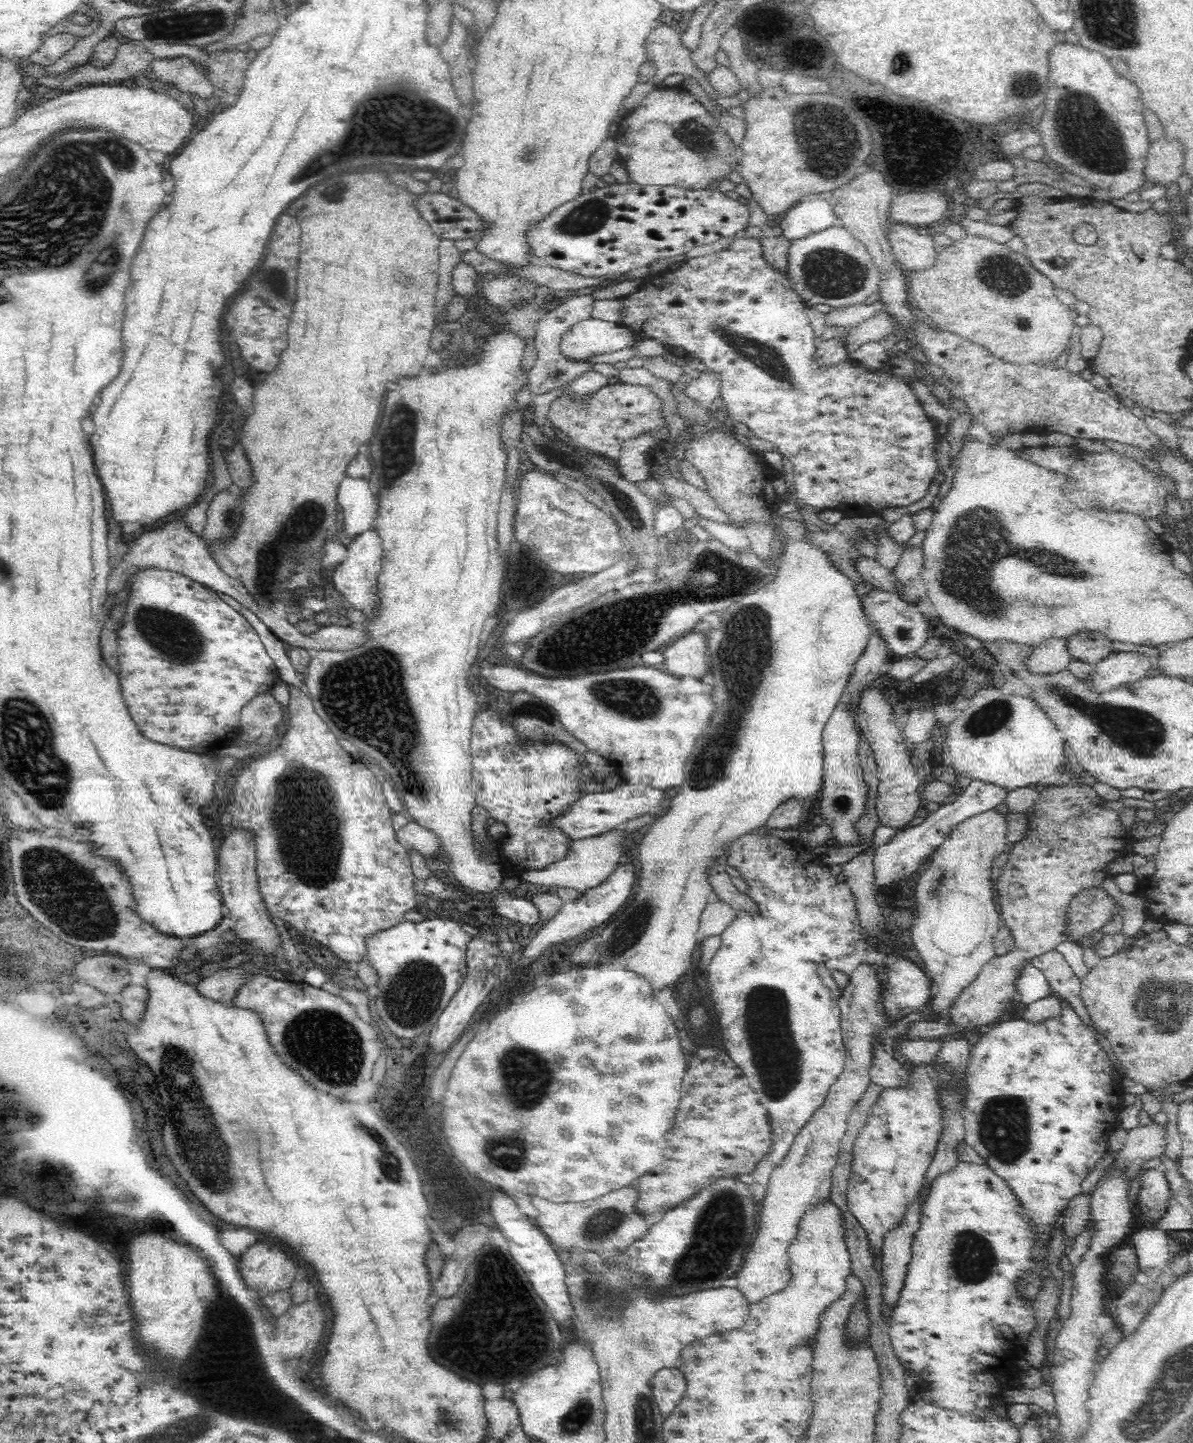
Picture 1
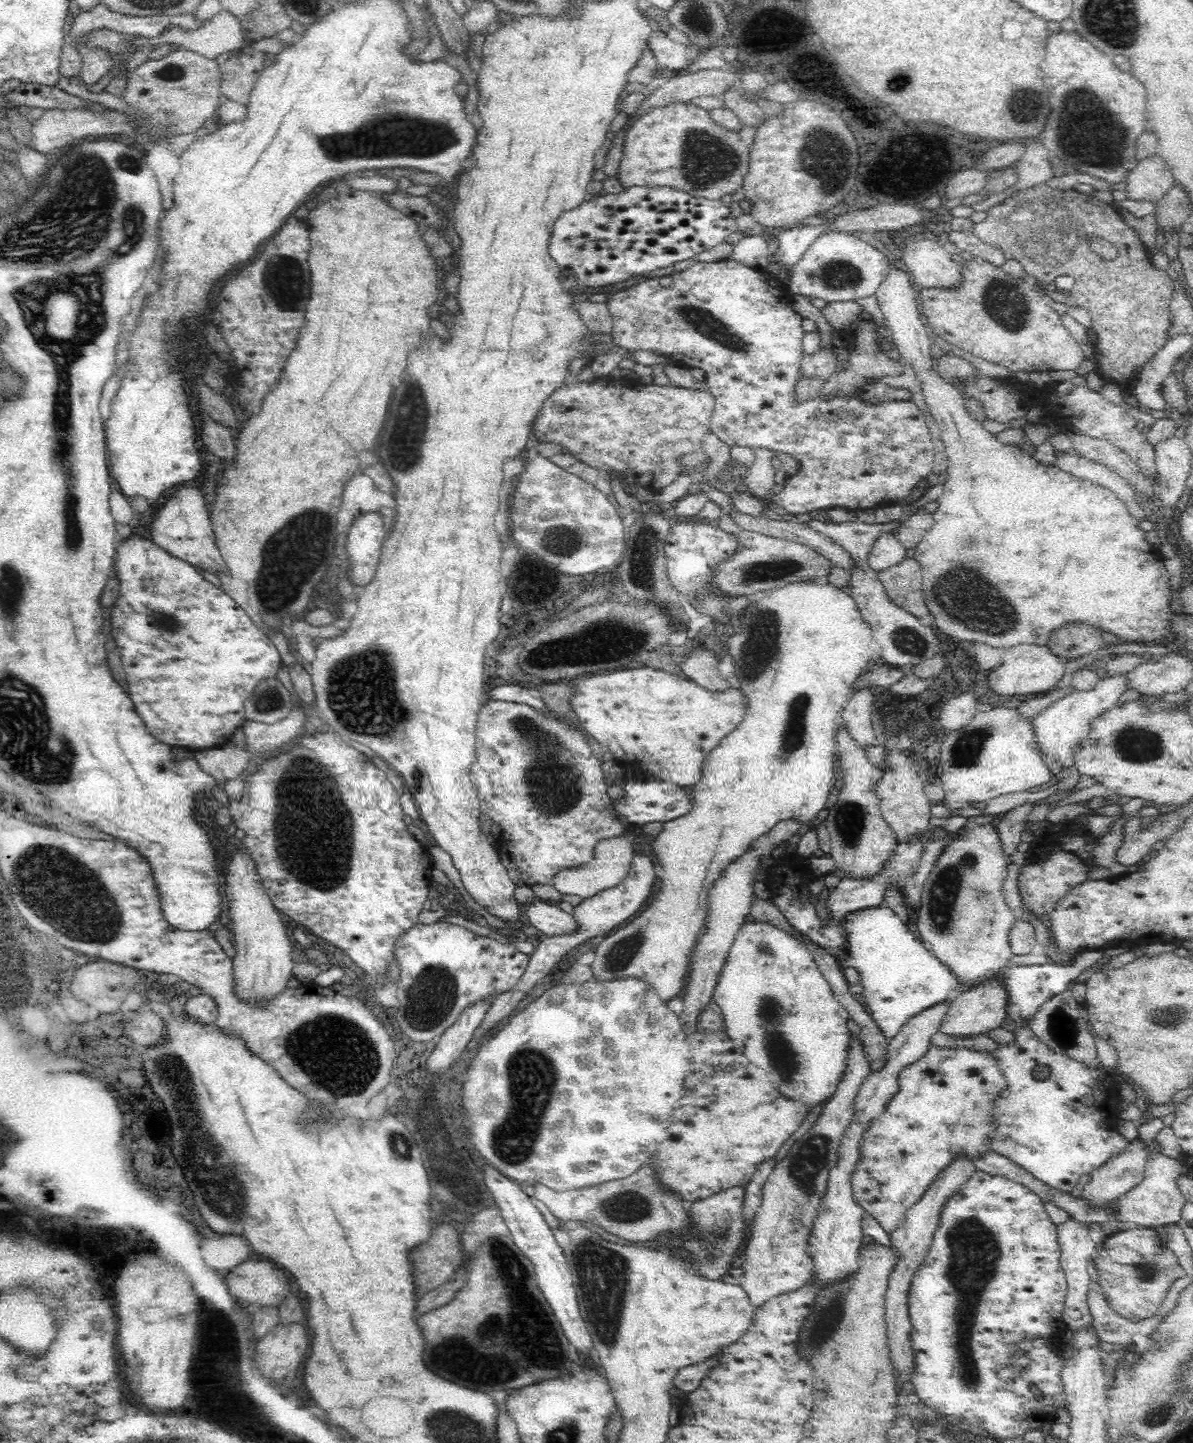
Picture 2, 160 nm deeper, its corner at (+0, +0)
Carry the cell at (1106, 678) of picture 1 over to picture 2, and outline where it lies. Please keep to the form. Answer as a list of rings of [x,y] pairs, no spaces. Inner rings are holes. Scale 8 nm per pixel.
[[[1127,672],[1120,674],[1107,674],[1104,678],[1098,678],[1096,684],[1088,690],[1078,690],[1060,698],[1046,710],[1039,712],[1032,718],[1034,728],[1038,731],[1038,740],[1042,751],[1048,755],[1048,761],[1063,768],[1071,767],[1073,762],[1072,749],[1079,740],[1087,733],[1087,724],[1090,719],[1099,715],[1102,711],[1113,708],[1120,700],[1120,695],[1130,686]]]

